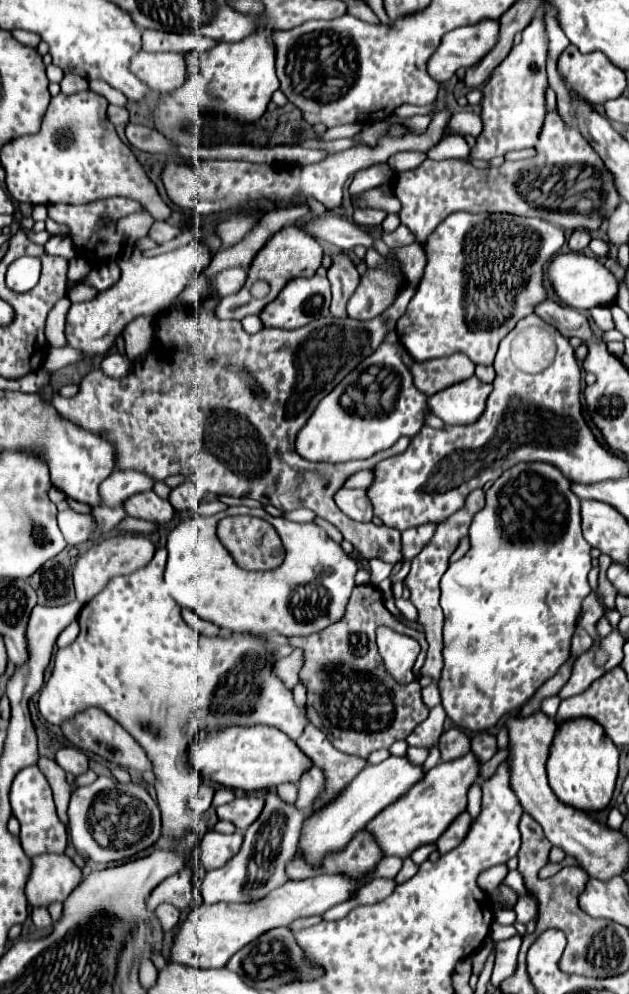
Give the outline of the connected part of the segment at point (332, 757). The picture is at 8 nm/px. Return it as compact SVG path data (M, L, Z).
M307 724L303 734L297 738L297 746L301 746L301 750L313 760L313 764L319 766L327 776L325 794L315 806L329 802L337 792L341 792L341 788L347 786L351 778L359 774L359 770L363 770L363 766L367 766L367 760L339 752L329 742L327 734L313 724Z

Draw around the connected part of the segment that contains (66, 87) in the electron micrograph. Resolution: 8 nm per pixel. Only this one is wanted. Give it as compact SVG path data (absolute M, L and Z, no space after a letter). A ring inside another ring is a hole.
M65 74L65 78L61 80L63 94L75 94L75 92L83 92L87 88L89 88L89 82L83 80L81 76L75 76L75 74Z

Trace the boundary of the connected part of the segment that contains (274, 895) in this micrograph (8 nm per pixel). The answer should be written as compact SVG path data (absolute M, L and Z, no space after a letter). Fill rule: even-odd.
M381 858L381 862L377 862L377 866L369 874L357 878L349 878L349 874L319 874L305 880L289 880L285 882L285 886L279 886L269 896L257 902L249 902L249 904L219 902L213 906L201 904L189 914L189 918L183 922L181 930L177 932L175 944L171 948L171 958L173 962L187 964L193 968L223 968L237 950L259 938L263 932L277 926L289 926L299 916L317 916L317 914L321 916L329 908L349 900L359 888L367 886L375 878L395 878L401 866L403 866L401 858Z

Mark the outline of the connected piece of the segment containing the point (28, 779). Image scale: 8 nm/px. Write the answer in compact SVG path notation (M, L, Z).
M27 766L15 776L13 786L11 786L11 810L13 810L13 816L21 824L19 838L21 838L23 850L29 858L33 858L37 854L43 854L43 852L61 854L65 850L65 846L67 846L67 828L55 812L49 782L37 766Z

